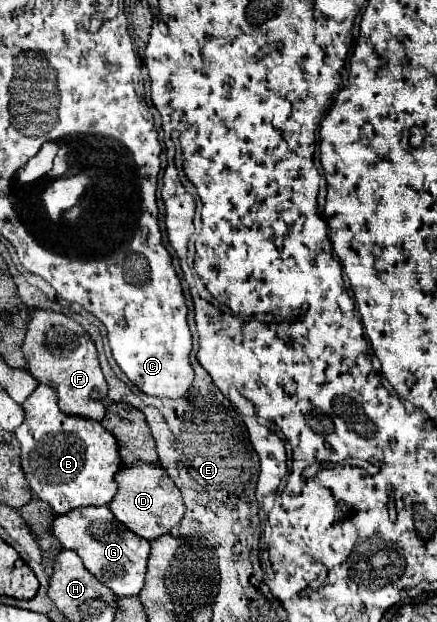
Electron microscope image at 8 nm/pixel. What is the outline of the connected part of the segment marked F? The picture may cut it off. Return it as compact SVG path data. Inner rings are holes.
M36 310L32 320L28 322L22 352L28 360L30 374L38 382L52 386L56 390L58 406L62 412L90 418L90 420L104 418L108 384L98 366L96 346L92 338L86 334L86 330L76 320L64 314L58 314L58 312Z

